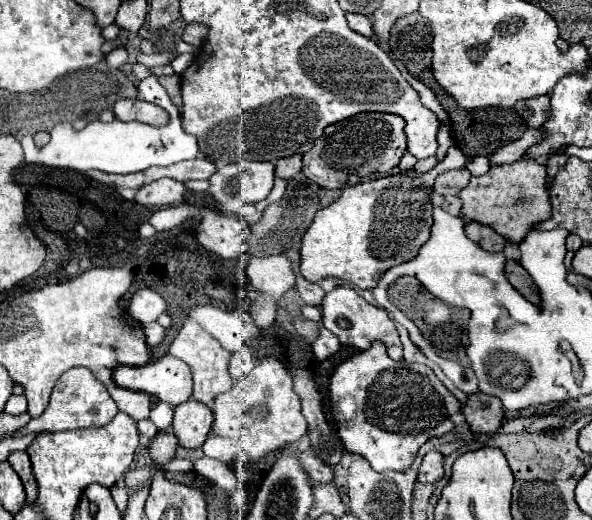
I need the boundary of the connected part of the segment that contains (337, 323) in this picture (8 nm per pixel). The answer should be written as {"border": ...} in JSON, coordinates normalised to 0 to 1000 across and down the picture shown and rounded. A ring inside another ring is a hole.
{"border":[[[568,550],[561,562],[554,562],[544,577],[544,623],[554,631],[568,650],[584,662],[598,665],[605,673],[622,673],[632,654],[642,654],[655,669],[655,685],[662,692],[679,692],[679,658],[672,650],[672,638],[666,631],[666,619],[659,615],[655,600],[622,585],[615,573],[608,573],[591,550]]]}

